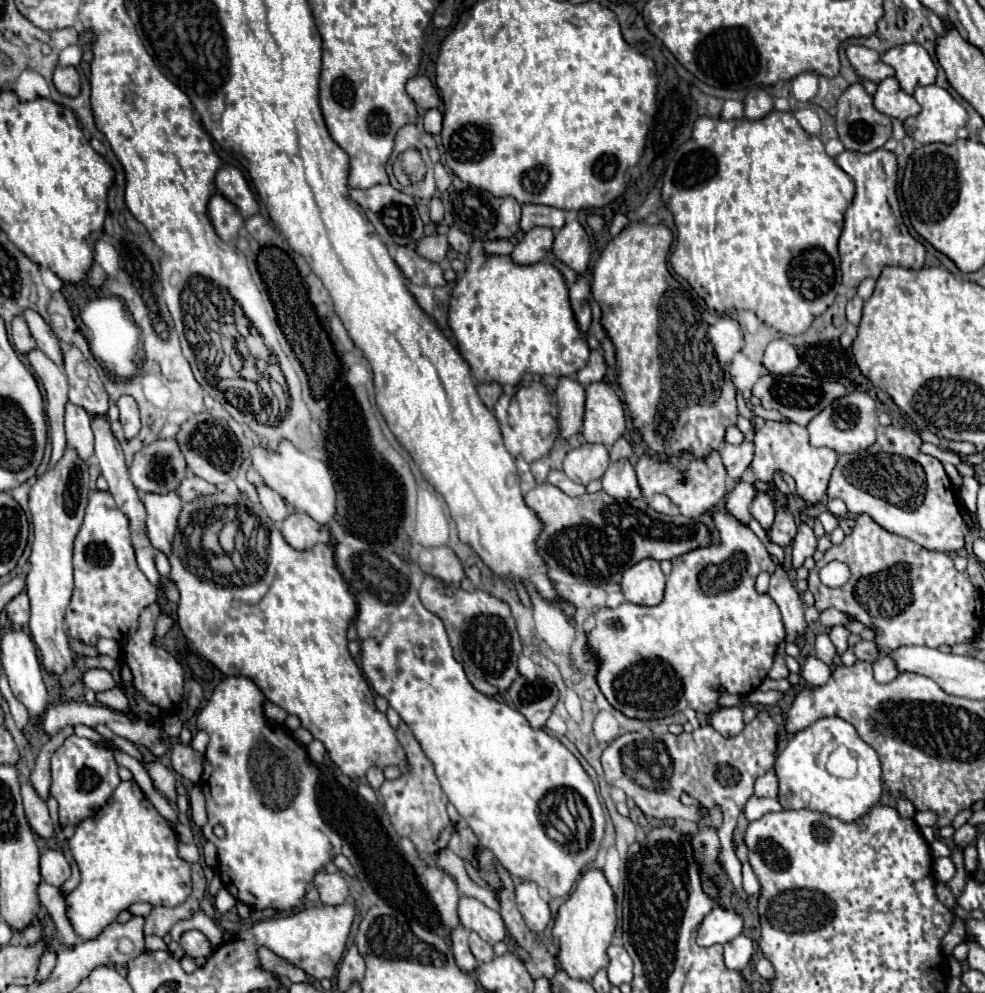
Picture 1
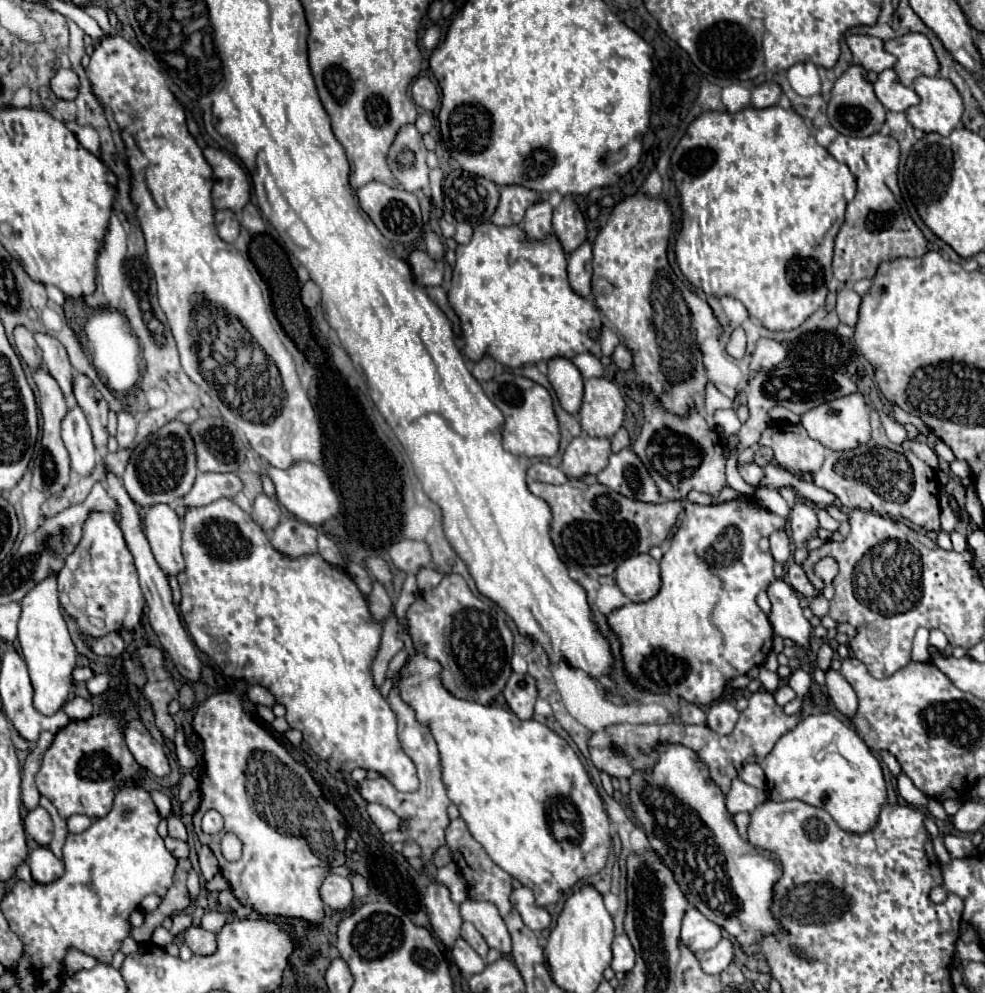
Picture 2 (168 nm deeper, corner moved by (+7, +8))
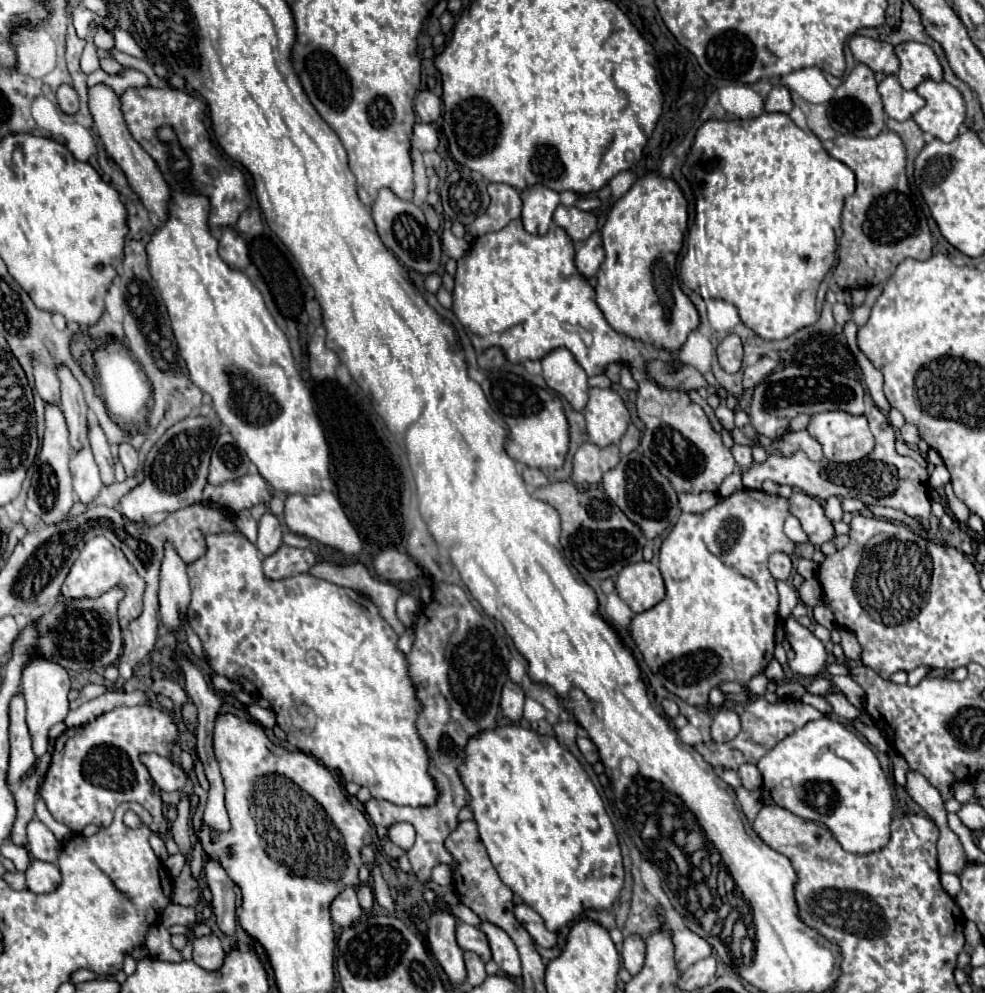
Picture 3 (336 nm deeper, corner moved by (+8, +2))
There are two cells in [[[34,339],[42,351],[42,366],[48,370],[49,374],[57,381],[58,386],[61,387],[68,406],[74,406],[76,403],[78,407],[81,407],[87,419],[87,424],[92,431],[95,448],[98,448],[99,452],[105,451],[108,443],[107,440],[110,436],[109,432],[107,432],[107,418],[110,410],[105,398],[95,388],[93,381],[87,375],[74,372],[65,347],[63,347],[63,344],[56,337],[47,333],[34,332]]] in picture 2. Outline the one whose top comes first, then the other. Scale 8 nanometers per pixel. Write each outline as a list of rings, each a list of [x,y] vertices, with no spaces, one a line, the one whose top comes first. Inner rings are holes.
[[[34,332],[34,339],[42,351],[42,366],[48,370],[57,381],[58,386],[61,387],[68,406],[74,406],[72,381],[75,372],[65,347],[51,334]]]
[[[81,373],[74,374],[72,390],[75,403],[81,407],[92,431],[95,448],[98,448],[99,452],[105,451],[110,436],[107,432],[107,418],[110,410],[105,398],[95,388],[93,381]]]

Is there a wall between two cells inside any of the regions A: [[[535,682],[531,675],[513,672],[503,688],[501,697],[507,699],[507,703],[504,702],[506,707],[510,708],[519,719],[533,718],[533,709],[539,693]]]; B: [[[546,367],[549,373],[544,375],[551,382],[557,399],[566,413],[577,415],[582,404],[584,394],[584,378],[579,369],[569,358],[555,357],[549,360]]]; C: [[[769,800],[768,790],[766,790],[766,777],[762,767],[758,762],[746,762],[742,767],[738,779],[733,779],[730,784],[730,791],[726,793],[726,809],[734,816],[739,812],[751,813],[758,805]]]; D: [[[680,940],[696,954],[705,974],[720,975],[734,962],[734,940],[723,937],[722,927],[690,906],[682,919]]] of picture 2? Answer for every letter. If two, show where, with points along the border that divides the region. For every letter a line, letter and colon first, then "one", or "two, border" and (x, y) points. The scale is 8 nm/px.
A: one
B: one
C: two, border (739, 778), (748, 784), (765, 790)
D: two, border (723, 938), (711, 948), (696, 954)

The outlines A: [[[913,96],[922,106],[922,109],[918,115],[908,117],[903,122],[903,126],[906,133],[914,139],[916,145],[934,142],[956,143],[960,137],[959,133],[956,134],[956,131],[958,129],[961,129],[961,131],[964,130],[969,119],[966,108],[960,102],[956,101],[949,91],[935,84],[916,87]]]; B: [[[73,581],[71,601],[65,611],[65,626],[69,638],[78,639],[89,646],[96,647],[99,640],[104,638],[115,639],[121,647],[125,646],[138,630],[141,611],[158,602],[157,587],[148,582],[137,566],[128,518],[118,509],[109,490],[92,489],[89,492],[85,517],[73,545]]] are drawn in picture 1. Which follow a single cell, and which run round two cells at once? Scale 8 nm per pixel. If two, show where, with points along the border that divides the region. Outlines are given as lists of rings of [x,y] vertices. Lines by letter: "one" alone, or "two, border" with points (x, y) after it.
A: one
B: one

